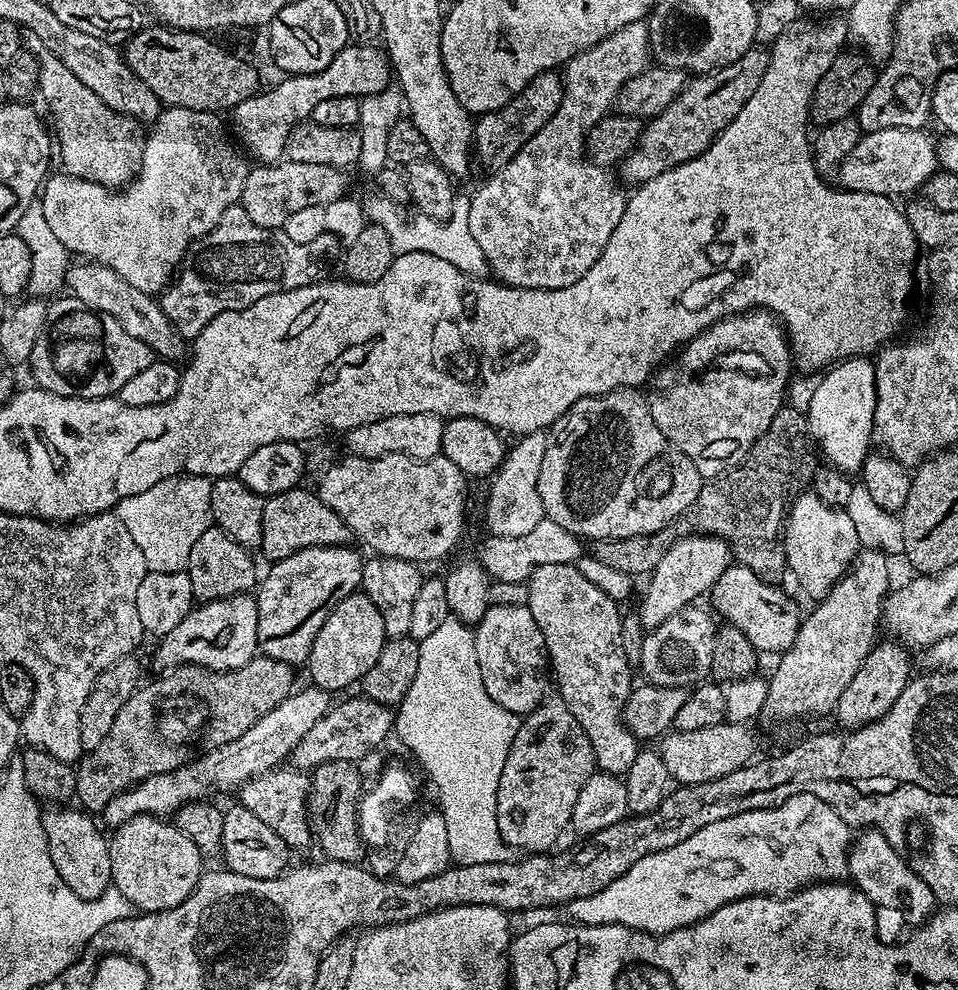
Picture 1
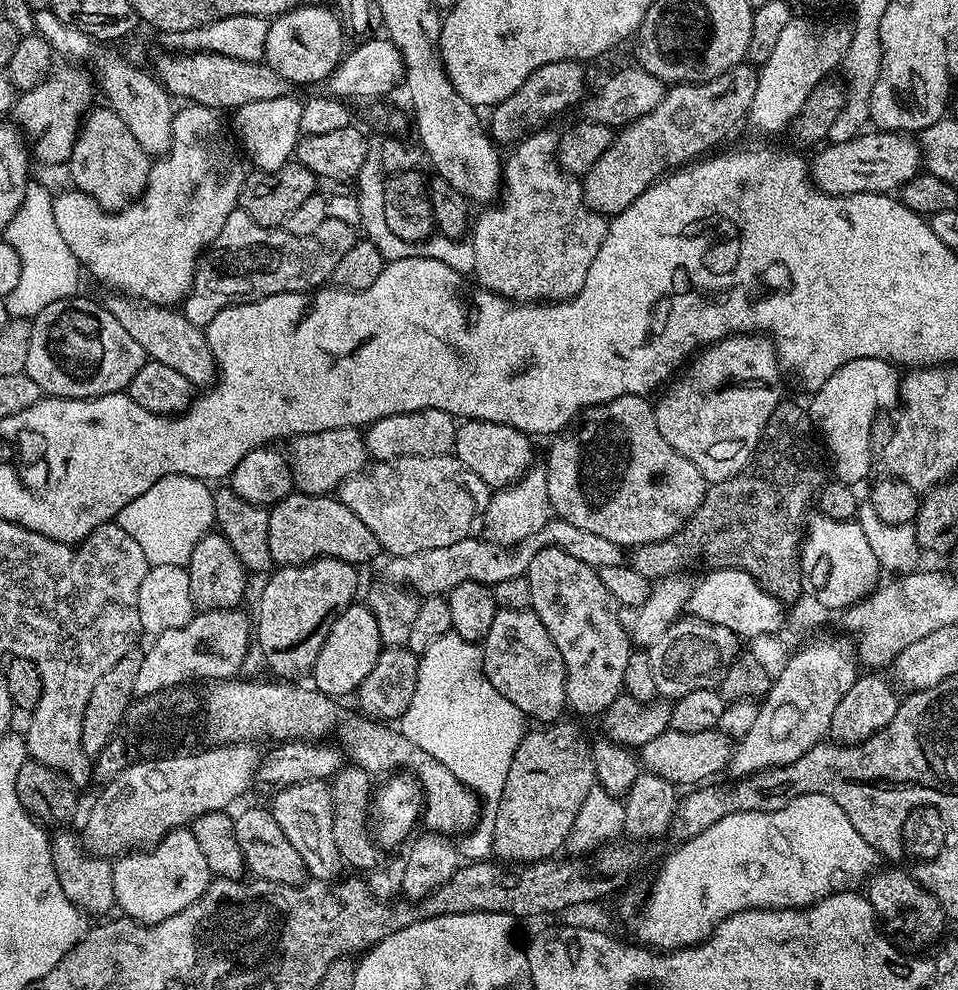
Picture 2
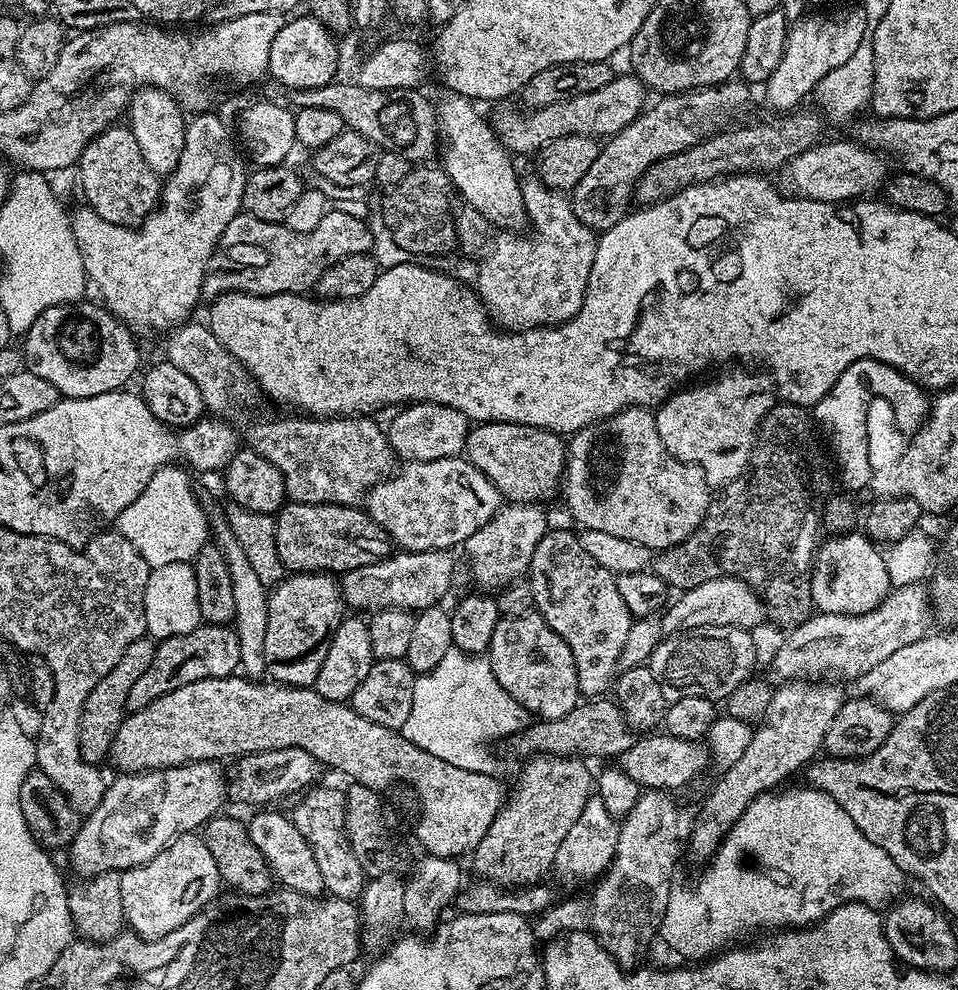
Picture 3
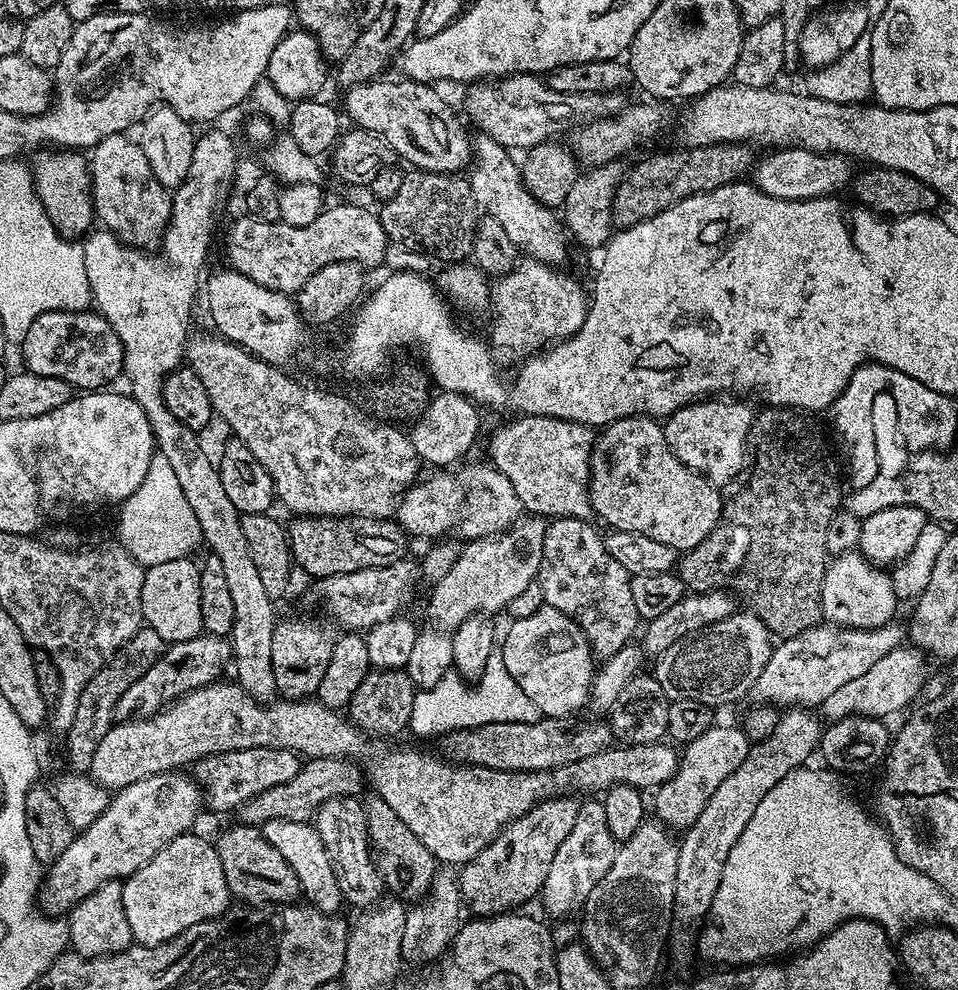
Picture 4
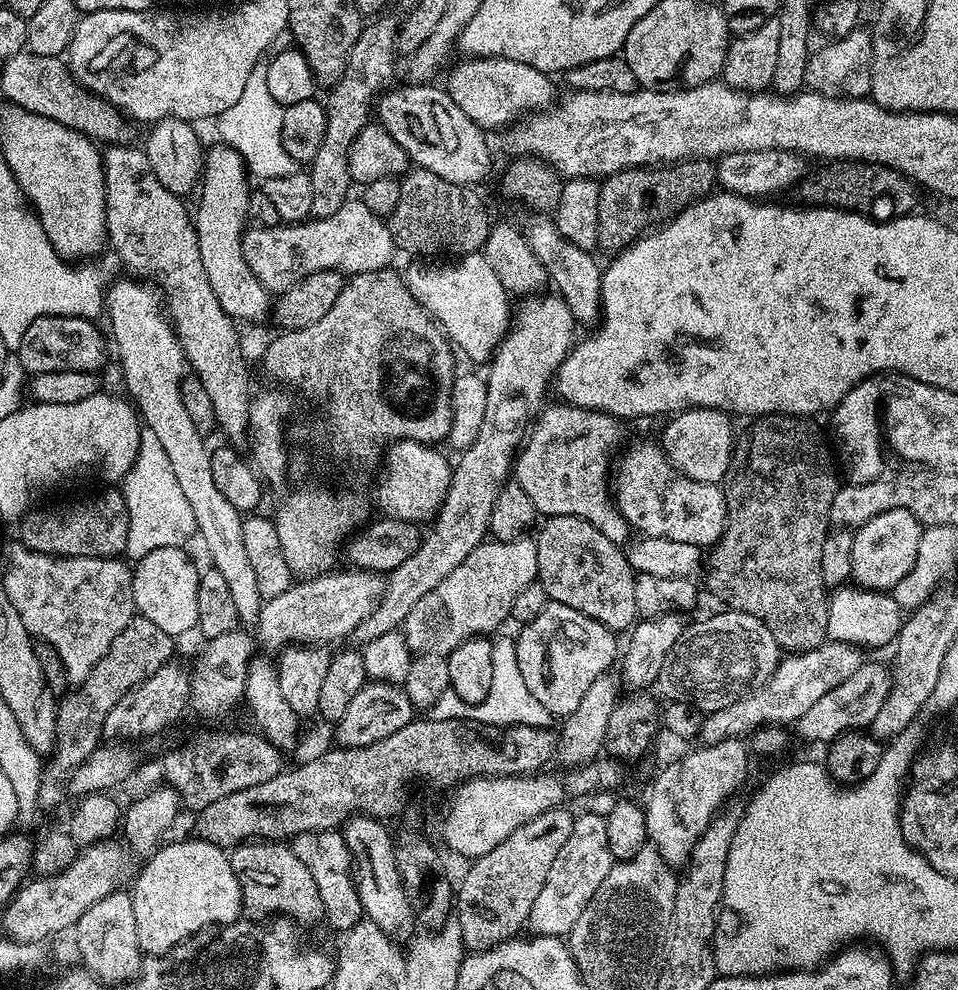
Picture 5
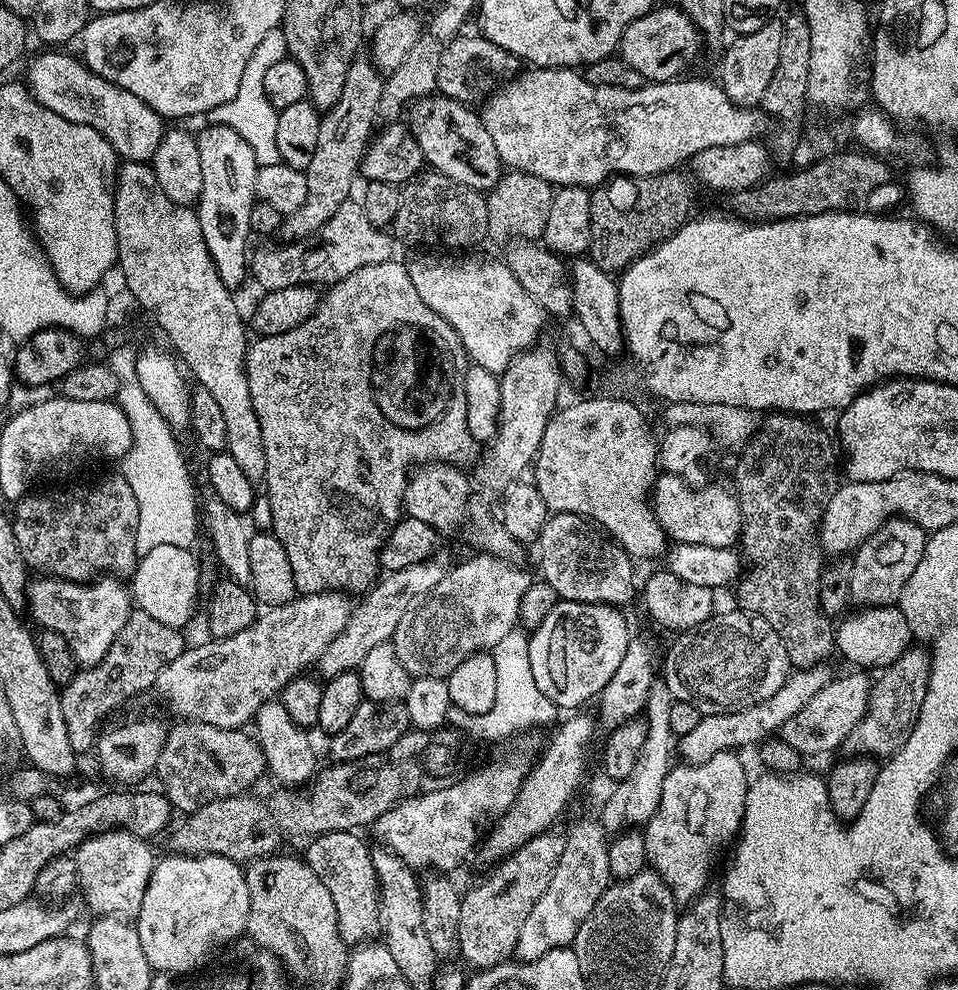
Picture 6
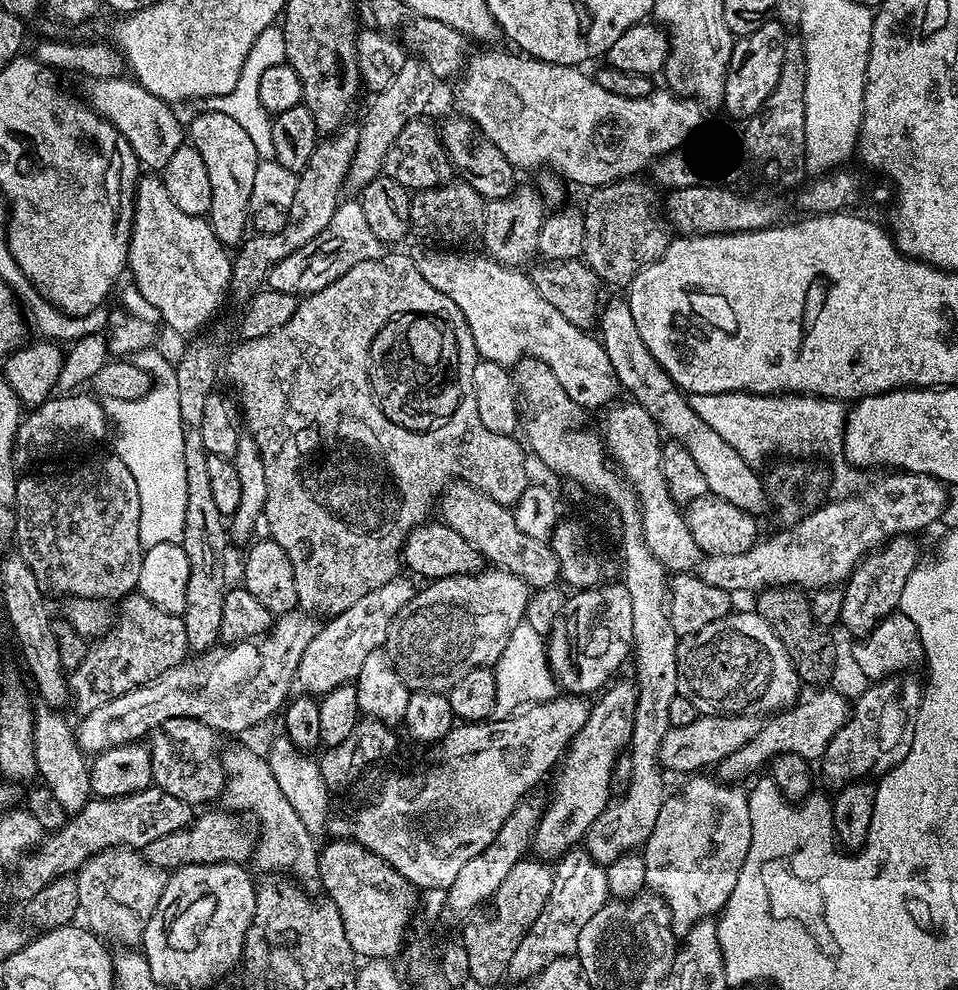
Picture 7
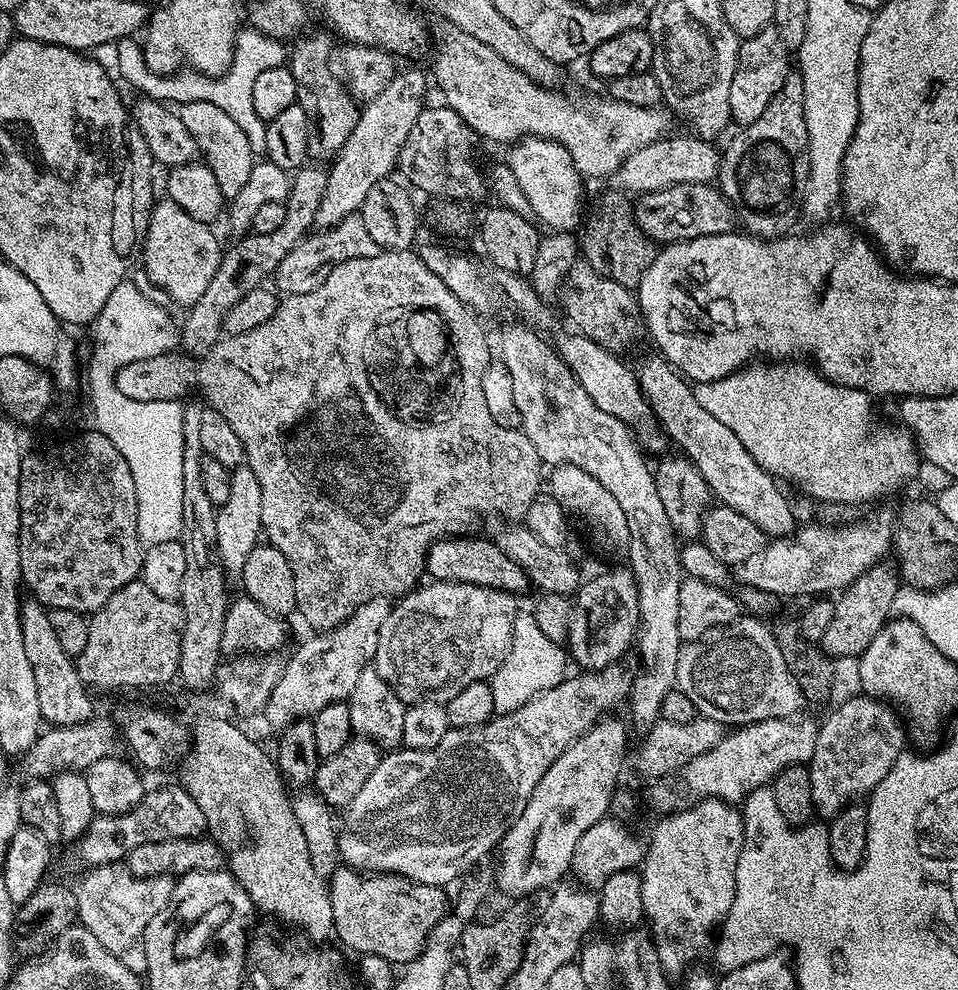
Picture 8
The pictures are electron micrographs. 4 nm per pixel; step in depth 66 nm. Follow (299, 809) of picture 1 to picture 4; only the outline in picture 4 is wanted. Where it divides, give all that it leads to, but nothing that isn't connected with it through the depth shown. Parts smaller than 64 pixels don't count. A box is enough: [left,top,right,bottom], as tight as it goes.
[314,796,384,910]

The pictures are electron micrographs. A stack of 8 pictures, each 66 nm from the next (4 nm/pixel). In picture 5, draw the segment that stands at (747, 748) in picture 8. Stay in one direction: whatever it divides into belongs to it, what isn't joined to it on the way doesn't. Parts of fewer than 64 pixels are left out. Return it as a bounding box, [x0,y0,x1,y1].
[794,663,892,746]

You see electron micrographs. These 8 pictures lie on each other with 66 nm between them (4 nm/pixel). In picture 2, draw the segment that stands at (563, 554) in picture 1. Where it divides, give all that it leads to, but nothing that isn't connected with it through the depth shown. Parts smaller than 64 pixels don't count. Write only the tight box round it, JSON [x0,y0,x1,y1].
[387,518,626,597]

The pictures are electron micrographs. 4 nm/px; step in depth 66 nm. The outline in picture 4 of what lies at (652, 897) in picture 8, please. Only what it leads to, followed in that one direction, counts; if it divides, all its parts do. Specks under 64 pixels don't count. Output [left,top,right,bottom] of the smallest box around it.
[655,726,750,830]

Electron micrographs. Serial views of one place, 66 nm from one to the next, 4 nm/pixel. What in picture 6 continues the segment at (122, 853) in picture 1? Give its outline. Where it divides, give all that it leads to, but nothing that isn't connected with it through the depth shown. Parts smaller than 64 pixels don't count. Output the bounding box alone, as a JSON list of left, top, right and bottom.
[134,854,250,974]

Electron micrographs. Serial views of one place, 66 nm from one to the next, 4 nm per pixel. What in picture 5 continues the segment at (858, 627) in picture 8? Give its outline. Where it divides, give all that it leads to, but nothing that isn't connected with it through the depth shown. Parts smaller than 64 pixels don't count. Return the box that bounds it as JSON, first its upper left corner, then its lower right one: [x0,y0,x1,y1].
[852,508,925,593]

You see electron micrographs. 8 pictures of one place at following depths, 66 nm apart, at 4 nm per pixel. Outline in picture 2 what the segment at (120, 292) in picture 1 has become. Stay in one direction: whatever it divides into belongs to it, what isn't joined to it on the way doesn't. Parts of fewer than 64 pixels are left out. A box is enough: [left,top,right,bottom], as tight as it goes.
[106,294,218,386]

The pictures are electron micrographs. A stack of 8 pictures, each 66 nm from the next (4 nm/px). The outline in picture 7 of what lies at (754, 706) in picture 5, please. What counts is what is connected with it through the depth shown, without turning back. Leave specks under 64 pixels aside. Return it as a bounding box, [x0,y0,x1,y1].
[659,714,761,774]

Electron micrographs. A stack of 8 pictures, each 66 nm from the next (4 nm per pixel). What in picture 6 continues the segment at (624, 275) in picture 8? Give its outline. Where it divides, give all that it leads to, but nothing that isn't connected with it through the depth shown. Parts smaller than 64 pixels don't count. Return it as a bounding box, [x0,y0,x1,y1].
[590,170,696,274]

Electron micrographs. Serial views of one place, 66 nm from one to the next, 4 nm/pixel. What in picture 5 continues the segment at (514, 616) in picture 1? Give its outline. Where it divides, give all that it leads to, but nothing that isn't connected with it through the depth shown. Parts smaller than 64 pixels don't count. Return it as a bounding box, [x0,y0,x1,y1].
[515,601,620,718]

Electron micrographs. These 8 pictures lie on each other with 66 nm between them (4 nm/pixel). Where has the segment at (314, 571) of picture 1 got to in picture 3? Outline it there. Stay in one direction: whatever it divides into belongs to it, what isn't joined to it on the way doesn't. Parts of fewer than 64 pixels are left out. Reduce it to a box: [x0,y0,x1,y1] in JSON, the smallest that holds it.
[264,572,346,688]

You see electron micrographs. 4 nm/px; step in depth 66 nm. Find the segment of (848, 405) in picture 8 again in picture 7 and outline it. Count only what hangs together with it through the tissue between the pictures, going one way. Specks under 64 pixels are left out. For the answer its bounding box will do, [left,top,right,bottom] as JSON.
[688,392,863,499]

